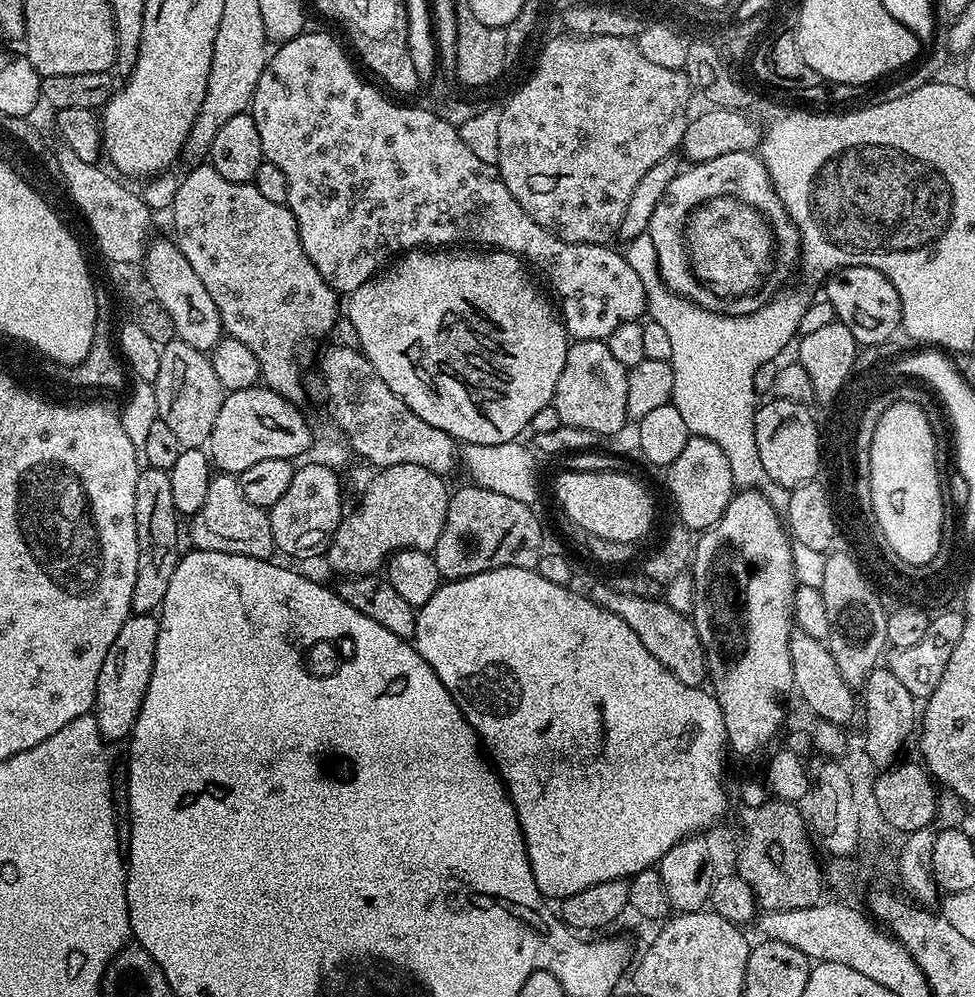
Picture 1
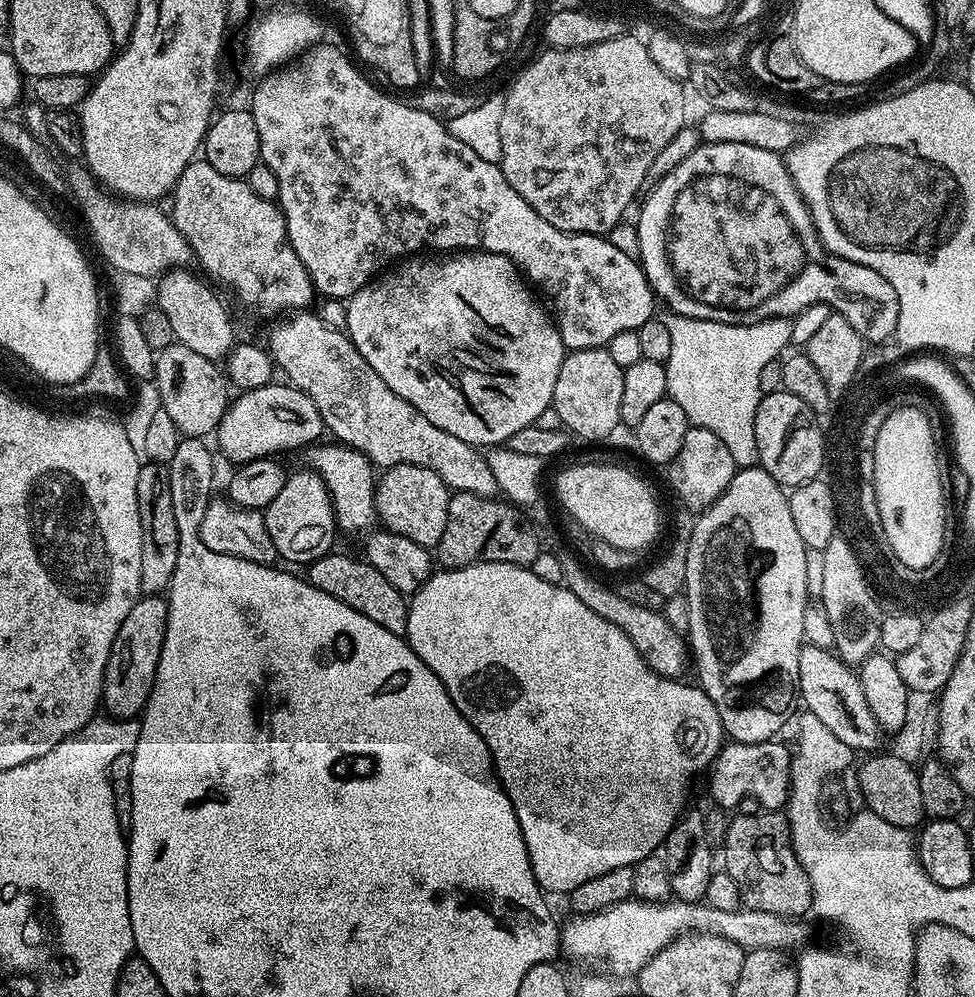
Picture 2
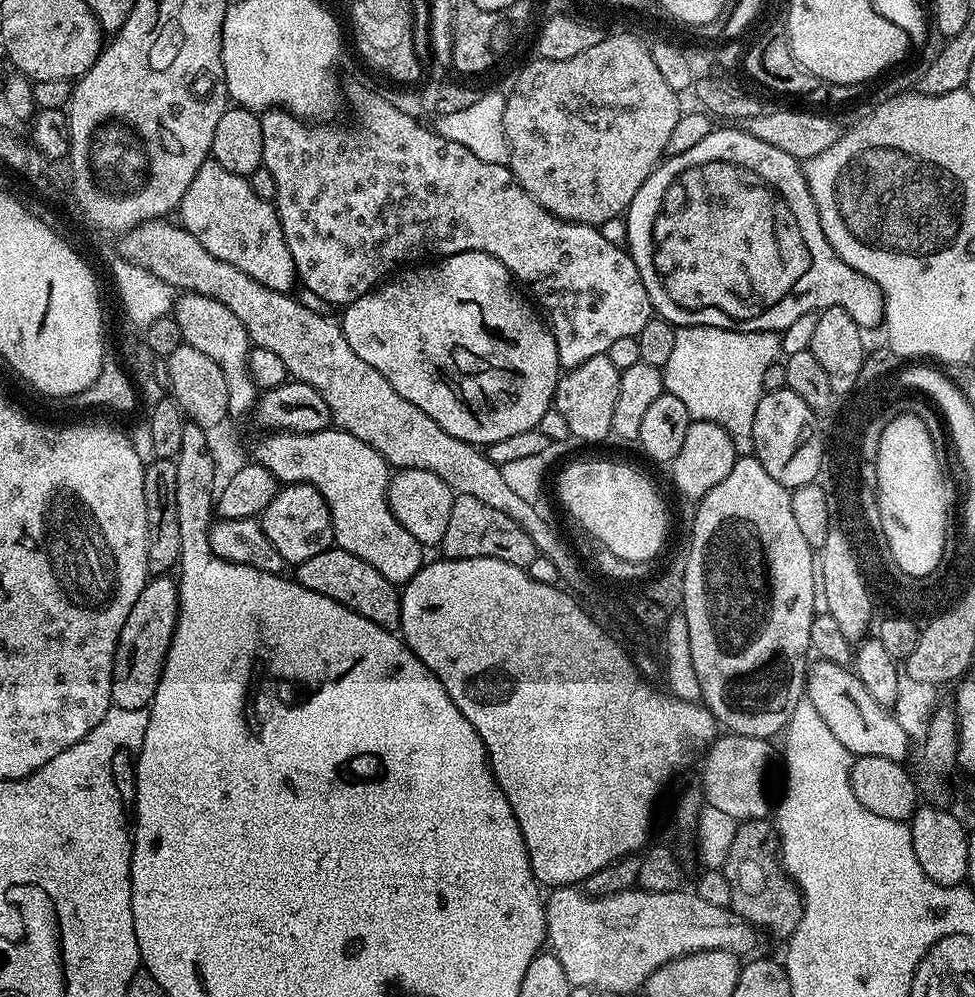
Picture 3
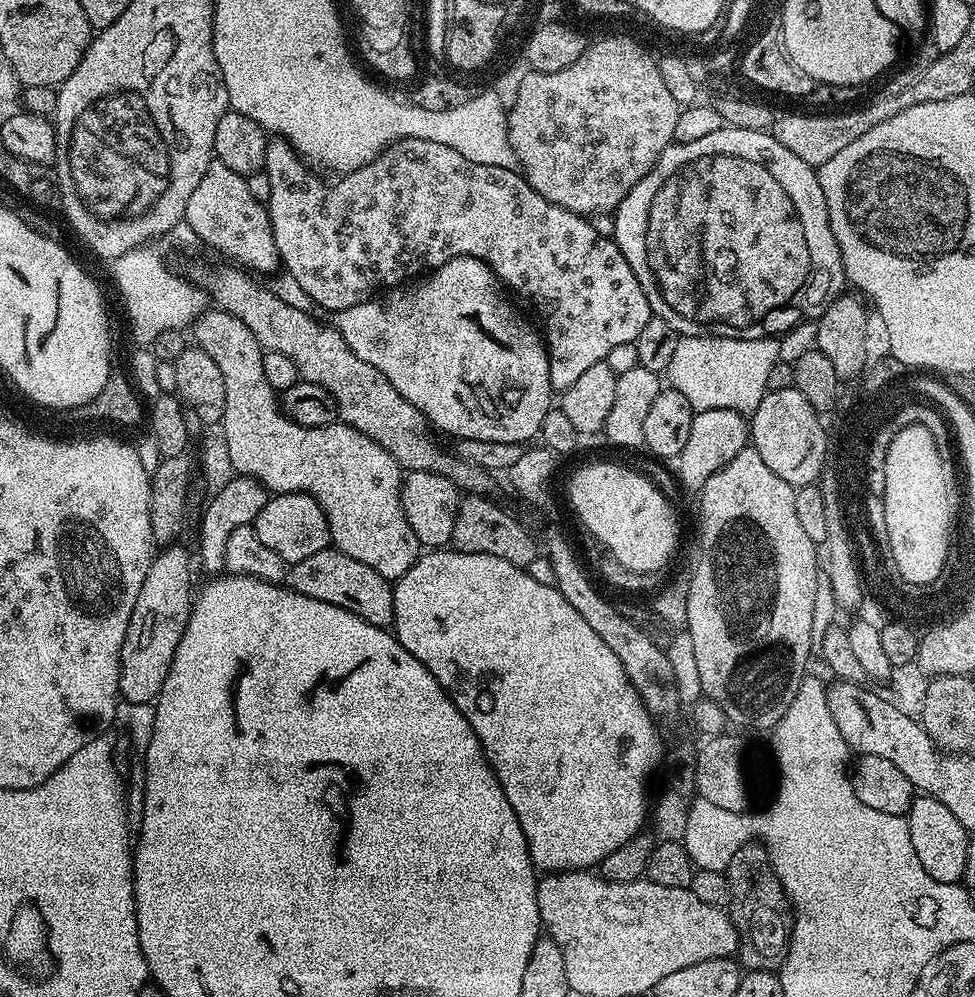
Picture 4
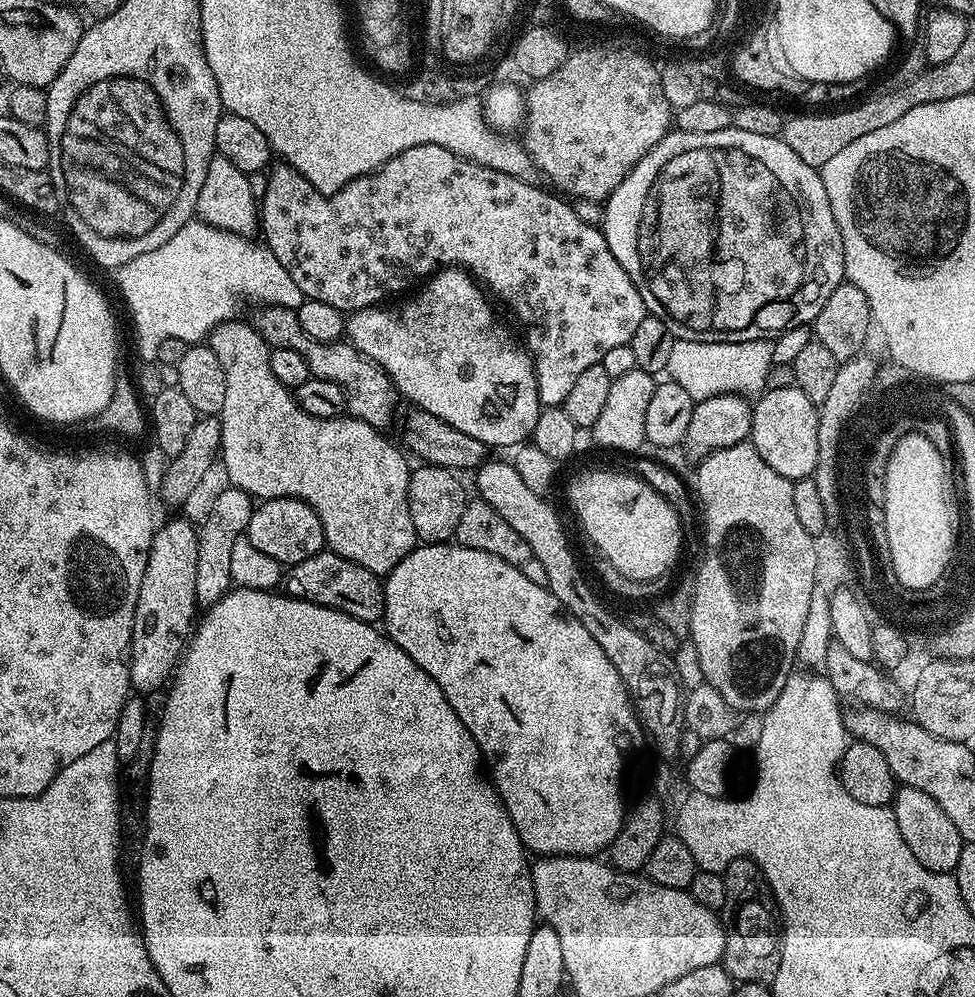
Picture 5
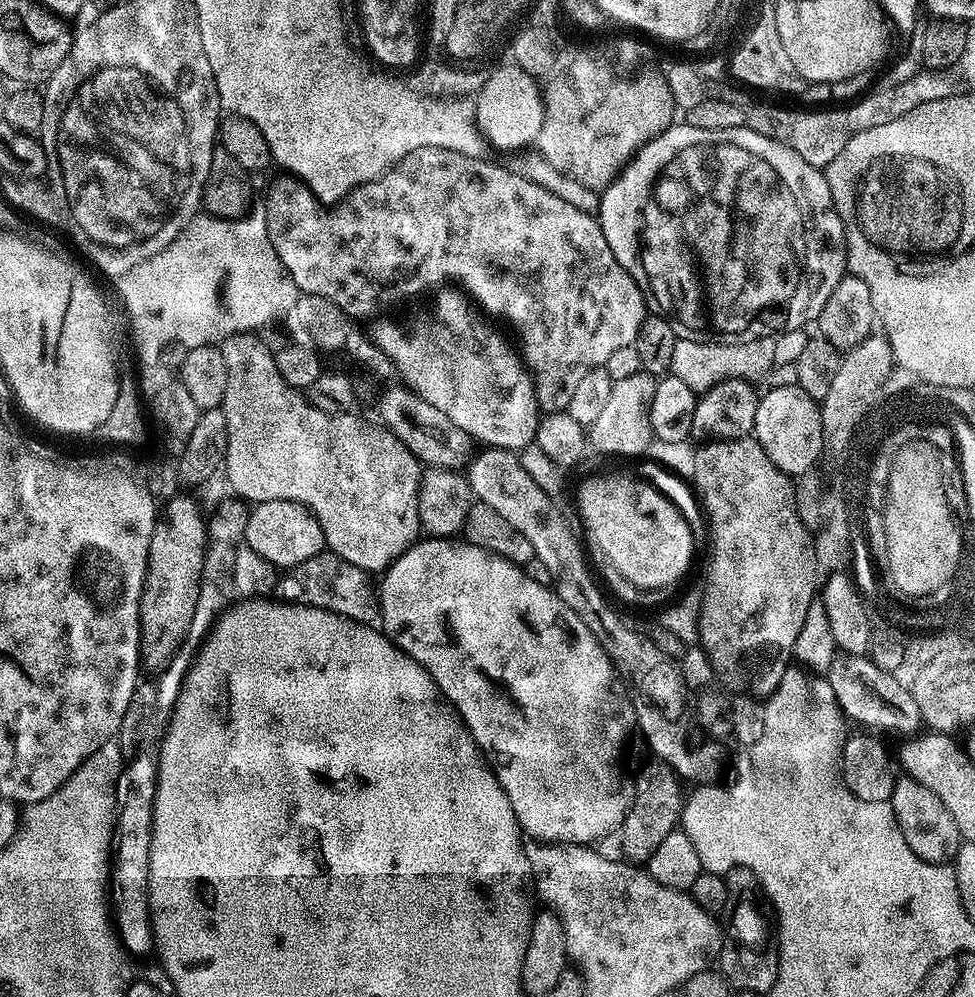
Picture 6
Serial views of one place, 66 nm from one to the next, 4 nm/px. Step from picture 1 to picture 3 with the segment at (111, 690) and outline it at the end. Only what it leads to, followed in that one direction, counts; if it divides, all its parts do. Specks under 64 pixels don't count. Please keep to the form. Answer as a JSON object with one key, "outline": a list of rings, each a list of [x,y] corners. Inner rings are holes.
{"outline":[[[168,574],[153,575],[130,609],[130,615],[122,626],[122,634],[118,634],[112,671],[112,702],[115,707],[142,710],[151,705],[172,645],[179,612],[180,590],[177,581]]]}

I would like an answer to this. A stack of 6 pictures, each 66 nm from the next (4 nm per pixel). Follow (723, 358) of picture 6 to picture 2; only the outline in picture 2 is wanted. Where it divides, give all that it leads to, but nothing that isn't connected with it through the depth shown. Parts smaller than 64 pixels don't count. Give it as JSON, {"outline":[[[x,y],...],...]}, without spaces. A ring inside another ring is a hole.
{"outline":[[[675,314],[665,315],[663,319],[666,330],[670,330],[670,358],[666,365],[668,396],[682,406],[691,427],[718,434],[719,440],[725,444],[726,450],[730,450],[730,454],[736,456],[736,460],[748,460],[748,436],[754,436],[754,418],[762,395],[758,378],[763,368],[770,362],[780,360],[785,355],[784,347],[792,344],[791,319],[763,320],[757,324],[710,322]]]}

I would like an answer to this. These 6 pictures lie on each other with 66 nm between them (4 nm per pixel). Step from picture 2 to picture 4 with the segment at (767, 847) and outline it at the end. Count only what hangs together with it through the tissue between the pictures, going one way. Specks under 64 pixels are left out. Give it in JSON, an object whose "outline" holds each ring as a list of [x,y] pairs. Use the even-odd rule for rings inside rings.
{"outline":[[[756,842],[743,844],[730,858],[726,875],[730,886],[730,902],[726,911],[746,948],[748,944],[748,956],[756,963],[753,964],[755,971],[776,972],[788,953],[792,918],[788,896],[768,861],[768,852]]]}

